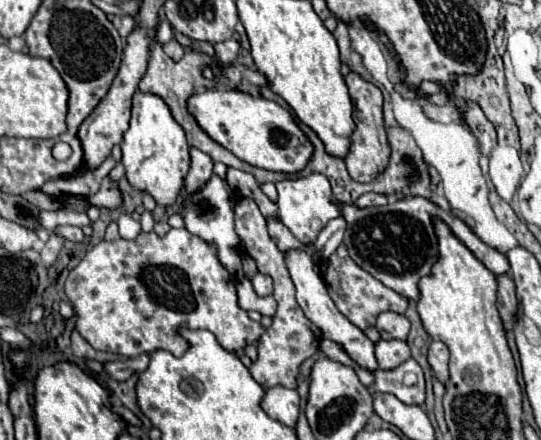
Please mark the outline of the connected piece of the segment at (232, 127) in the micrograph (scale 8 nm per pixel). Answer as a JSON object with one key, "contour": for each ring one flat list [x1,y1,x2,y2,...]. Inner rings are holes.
{"contour":[[206,89,204,95,190,95,186,101,188,113,208,133,210,139,232,151,242,161,280,173,298,173,306,167,312,147,306,143,304,133,298,129,294,119,278,103,264,97,254,97,242,91,220,91],[298,137,298,145,290,145,290,139]]}

